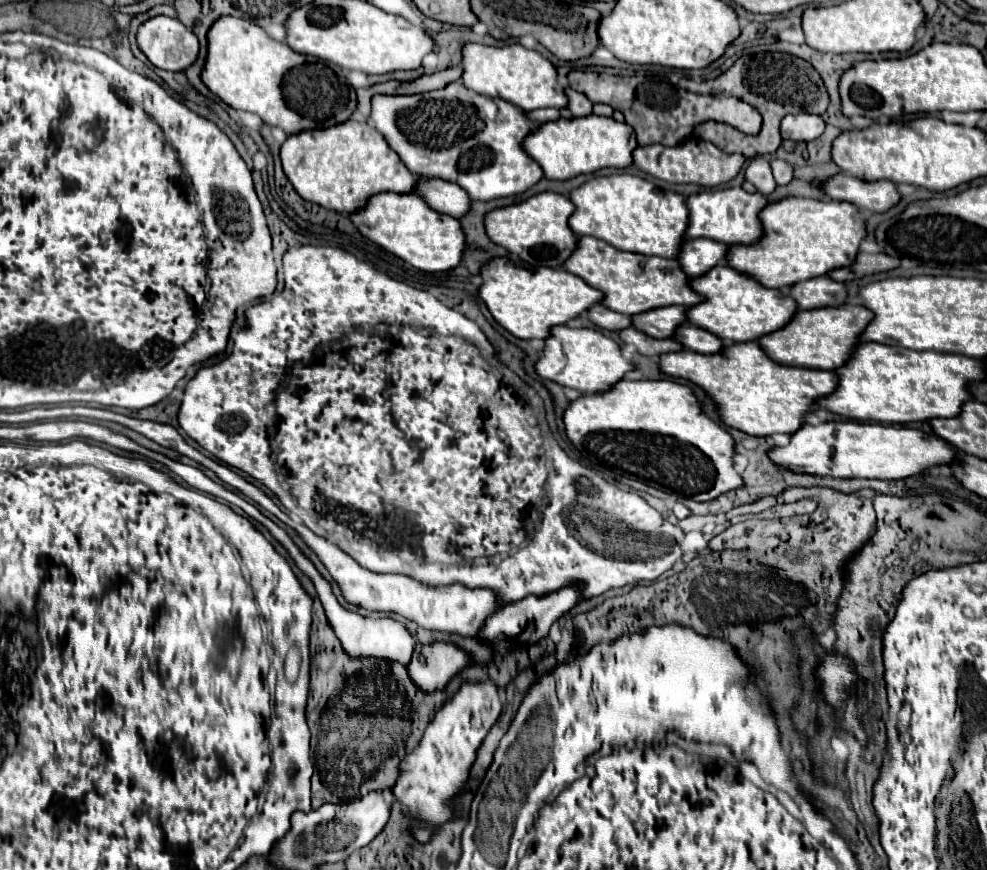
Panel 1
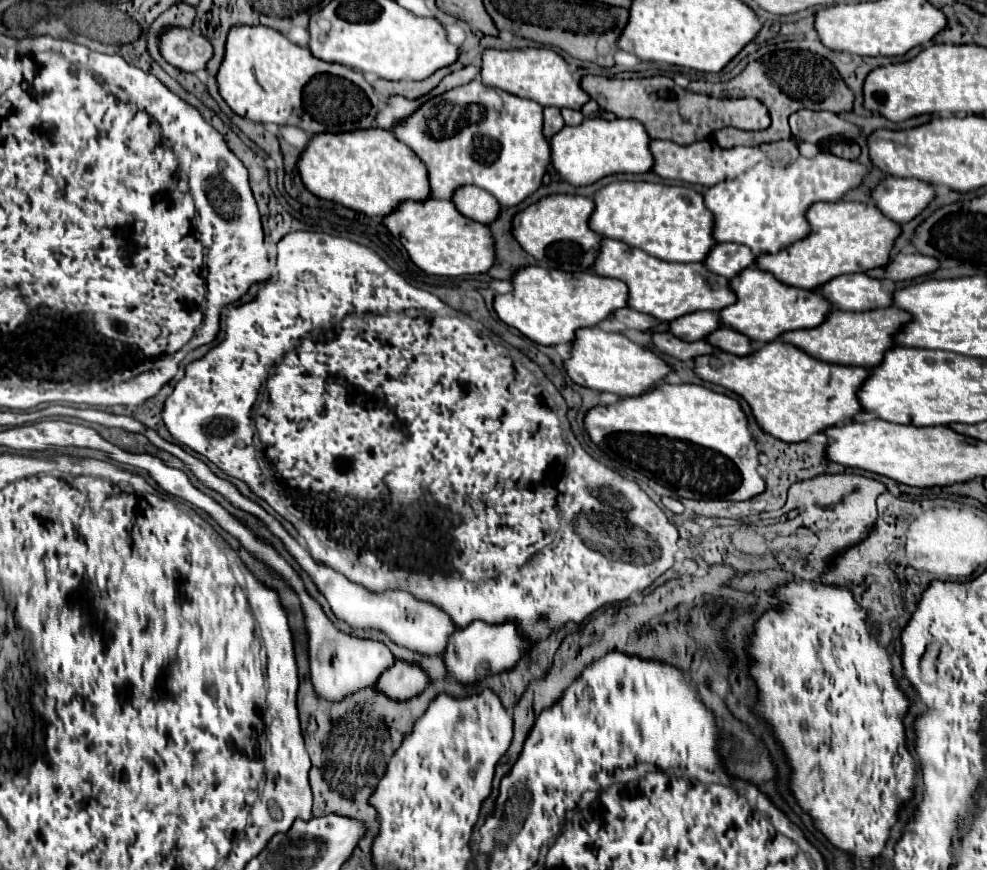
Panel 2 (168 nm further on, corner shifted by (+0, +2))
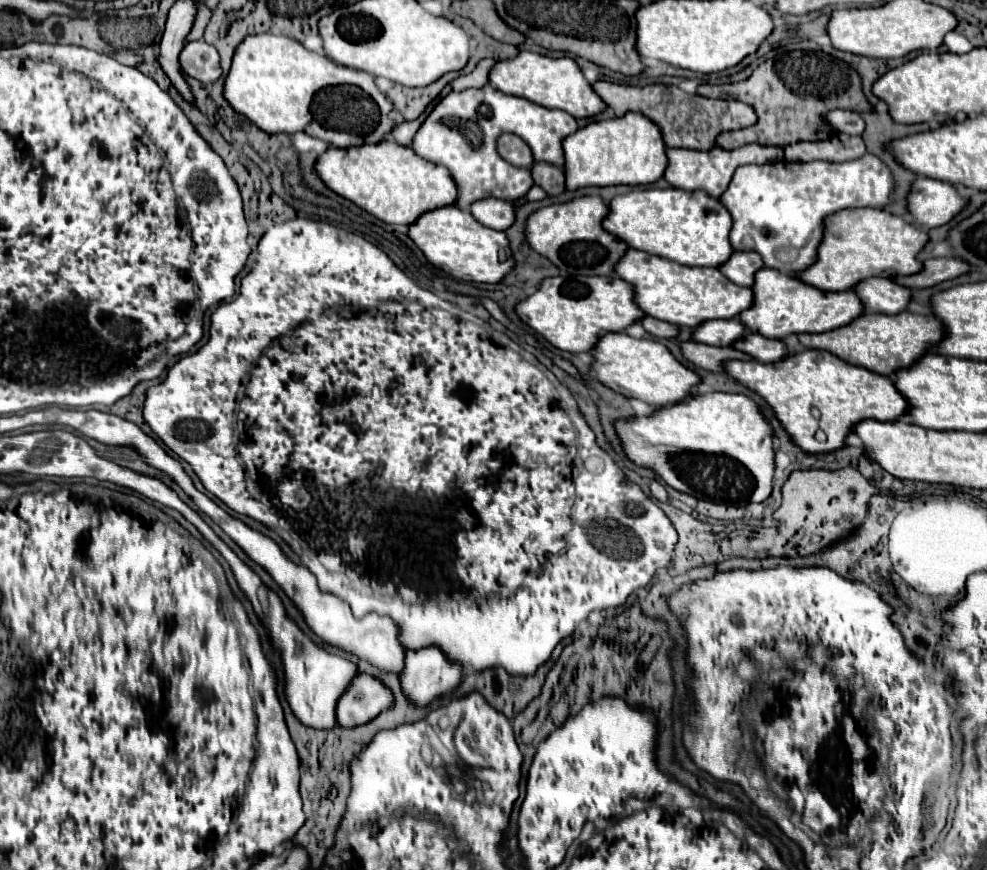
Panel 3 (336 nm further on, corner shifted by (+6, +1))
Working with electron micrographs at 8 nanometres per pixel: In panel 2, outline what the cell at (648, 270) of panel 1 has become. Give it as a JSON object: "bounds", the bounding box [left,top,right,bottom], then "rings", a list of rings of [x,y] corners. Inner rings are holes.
{"bounds":[590,238,732,322],"rings":[[[610,238],[600,242],[598,258],[590,270],[604,278],[622,280],[628,286],[628,308],[650,314],[662,322],[670,322],[696,310],[718,312],[728,306],[728,302],[732,302],[732,294],[728,294],[728,278],[712,276],[702,264],[674,264],[658,260],[638,248]],[[710,280],[716,282],[716,288],[710,284]]]}

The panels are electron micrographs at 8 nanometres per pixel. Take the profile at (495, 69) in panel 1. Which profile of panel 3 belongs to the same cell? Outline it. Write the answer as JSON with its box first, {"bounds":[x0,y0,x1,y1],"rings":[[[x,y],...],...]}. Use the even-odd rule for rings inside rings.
{"bounds":[490,51,608,119],"rings":[[[520,51],[518,57],[508,61],[498,61],[494,65],[494,69],[490,71],[490,85],[494,85],[504,93],[524,97],[546,109],[562,109],[576,119],[594,117],[608,109],[606,103],[594,93],[592,85],[586,81],[582,69],[572,57],[552,59],[552,57],[530,53],[530,51]]]}

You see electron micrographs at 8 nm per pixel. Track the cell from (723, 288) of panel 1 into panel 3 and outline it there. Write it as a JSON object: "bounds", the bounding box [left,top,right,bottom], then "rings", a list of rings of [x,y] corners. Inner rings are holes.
{"bounds":[738,267,864,339],"rings":[[[768,267],[756,273],[756,283],[752,291],[754,291],[754,303],[750,309],[742,311],[738,319],[750,331],[760,333],[764,337],[772,337],[772,339],[782,339],[786,335],[798,335],[798,333],[832,331],[836,327],[852,323],[864,313],[864,303],[854,291],[828,293],[800,281],[794,275],[786,275]]]}

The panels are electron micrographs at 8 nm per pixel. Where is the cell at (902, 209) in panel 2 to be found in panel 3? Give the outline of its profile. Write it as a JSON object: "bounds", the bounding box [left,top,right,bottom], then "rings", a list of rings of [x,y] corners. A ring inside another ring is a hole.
{"bounds":[908,177,968,229],"rings":[[[918,177],[912,185],[908,203],[914,221],[920,227],[932,229],[946,225],[952,217],[956,217],[968,205],[968,199],[946,181]]]}

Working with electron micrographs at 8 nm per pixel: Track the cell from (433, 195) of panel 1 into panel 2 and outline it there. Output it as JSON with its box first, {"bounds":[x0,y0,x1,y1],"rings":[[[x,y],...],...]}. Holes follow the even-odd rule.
{"bounds":[452,186,500,224],"rings":[[[460,186],[452,194],[452,204],[456,206],[456,210],[460,210],[460,214],[480,224],[492,222],[500,212],[500,204],[496,202],[496,198],[492,198],[492,194],[484,192],[478,186]]]}

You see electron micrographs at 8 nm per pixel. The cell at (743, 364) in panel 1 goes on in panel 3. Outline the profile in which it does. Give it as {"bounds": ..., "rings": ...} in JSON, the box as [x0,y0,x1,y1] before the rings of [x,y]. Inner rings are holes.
{"bounds":[724,349,908,453],"rings":[[[808,349],[778,363],[728,361],[724,367],[728,375],[768,401],[794,443],[806,453],[830,453],[842,449],[846,445],[846,435],[850,435],[860,421],[900,419],[908,409],[908,401],[894,389],[890,377],[850,365],[828,351]],[[812,407],[818,409],[816,415],[812,413]]]}

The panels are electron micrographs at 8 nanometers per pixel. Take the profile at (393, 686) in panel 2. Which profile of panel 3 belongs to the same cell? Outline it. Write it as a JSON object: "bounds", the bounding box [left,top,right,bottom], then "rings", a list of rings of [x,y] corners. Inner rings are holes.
{"bounds":[336,675,392,727],"rings":[[[356,675],[336,703],[336,723],[340,727],[366,725],[390,705],[392,695],[378,679]]]}

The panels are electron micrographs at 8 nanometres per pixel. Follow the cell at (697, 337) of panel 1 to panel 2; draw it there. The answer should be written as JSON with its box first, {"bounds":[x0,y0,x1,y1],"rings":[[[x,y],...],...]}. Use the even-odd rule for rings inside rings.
{"bounds":[706,326,752,356],"rings":[[[720,326],[718,330],[710,332],[706,336],[706,342],[710,342],[718,350],[724,350],[724,352],[736,354],[736,356],[744,356],[744,354],[752,352],[750,340],[744,338],[744,334],[736,334],[732,328],[726,328],[726,326]]]}

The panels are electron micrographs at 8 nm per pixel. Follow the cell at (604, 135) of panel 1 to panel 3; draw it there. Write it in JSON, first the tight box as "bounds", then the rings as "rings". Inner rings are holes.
{"bounds":[564,113,668,189],"rings":[[[642,113],[594,121],[564,139],[566,189],[606,185],[648,185],[658,181],[668,165],[660,127]]]}

